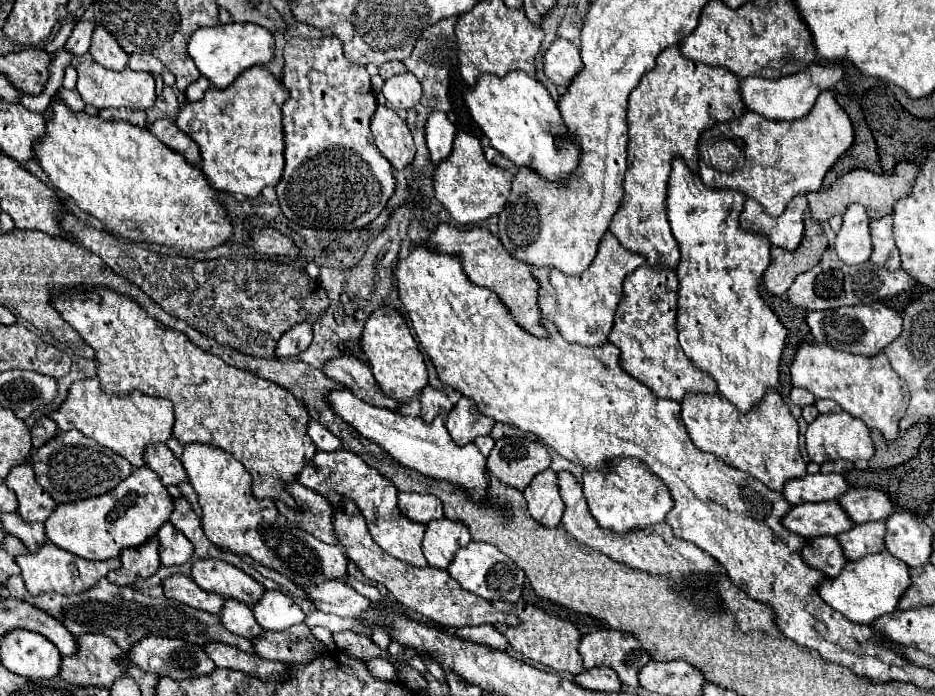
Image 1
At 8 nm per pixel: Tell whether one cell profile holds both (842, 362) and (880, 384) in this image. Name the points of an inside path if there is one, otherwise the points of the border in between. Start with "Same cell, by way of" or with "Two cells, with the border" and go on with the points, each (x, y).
Same cell, by way of (859, 379)

